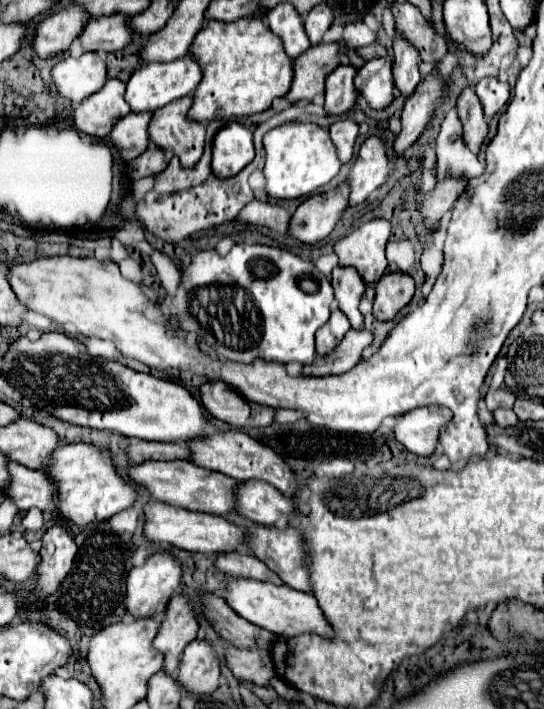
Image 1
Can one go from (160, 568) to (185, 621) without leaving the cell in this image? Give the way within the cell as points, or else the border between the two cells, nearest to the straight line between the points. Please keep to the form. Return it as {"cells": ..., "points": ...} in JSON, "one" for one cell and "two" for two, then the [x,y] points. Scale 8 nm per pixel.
{"cells":"two","points":[[160,621],[165,615],[169,600],[178,592]]}

